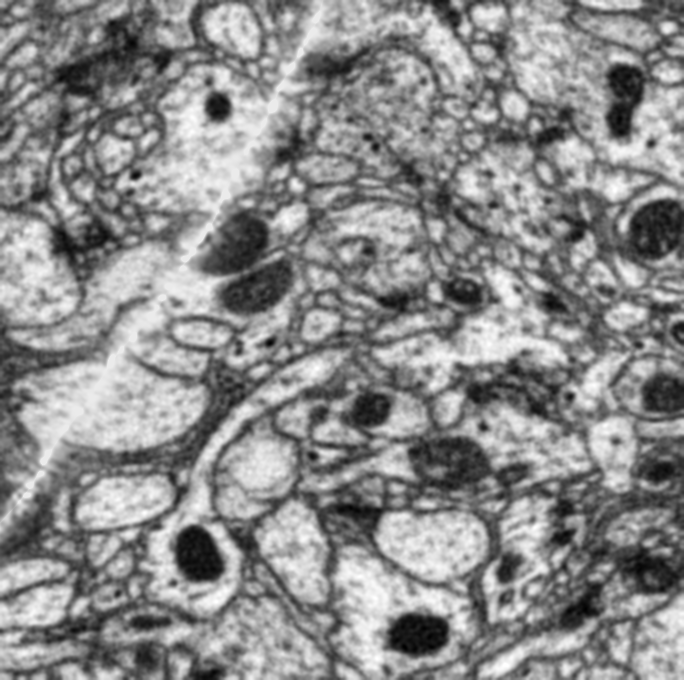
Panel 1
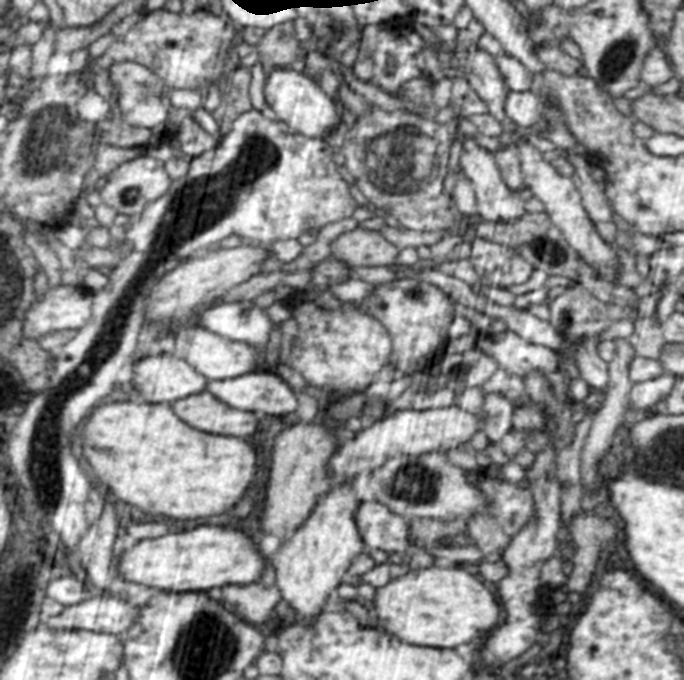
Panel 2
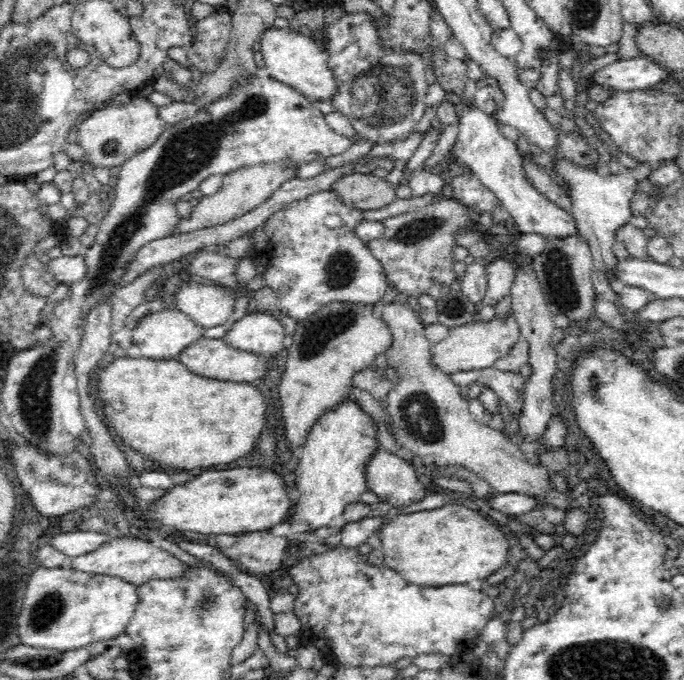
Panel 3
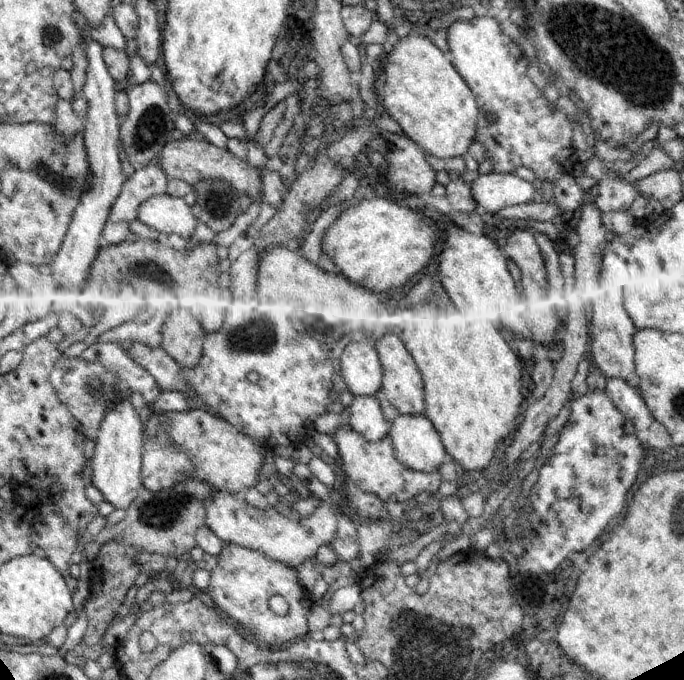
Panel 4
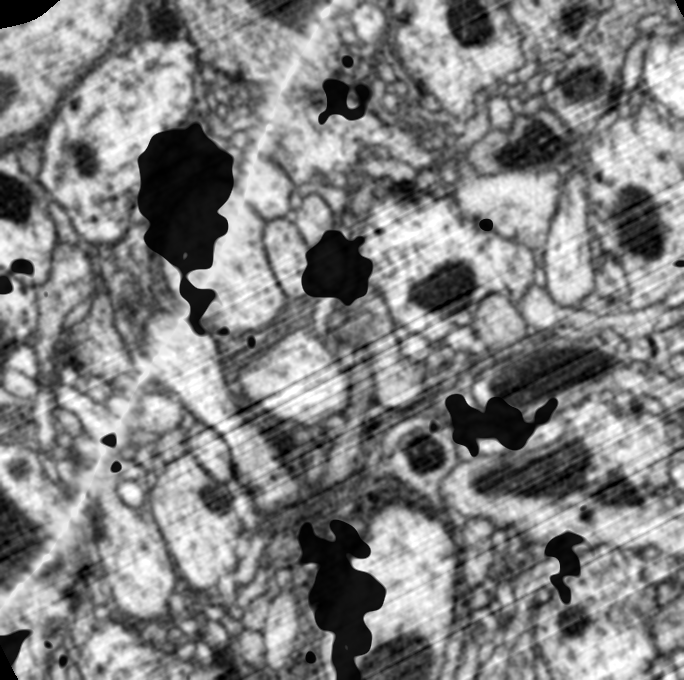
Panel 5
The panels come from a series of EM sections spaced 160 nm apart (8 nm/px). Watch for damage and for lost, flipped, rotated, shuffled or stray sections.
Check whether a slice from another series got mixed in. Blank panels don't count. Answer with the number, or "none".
none

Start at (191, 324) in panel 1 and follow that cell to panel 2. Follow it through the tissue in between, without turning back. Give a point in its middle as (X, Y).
(265, 391)

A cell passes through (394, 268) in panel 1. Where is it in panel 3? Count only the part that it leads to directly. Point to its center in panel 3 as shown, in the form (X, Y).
(417, 249)

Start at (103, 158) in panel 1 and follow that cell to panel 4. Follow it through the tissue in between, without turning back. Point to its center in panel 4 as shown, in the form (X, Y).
(244, 579)

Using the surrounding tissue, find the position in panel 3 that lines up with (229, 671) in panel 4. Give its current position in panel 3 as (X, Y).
(71, 63)

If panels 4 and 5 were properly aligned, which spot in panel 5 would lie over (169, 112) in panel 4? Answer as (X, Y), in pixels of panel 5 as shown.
(458, 535)

